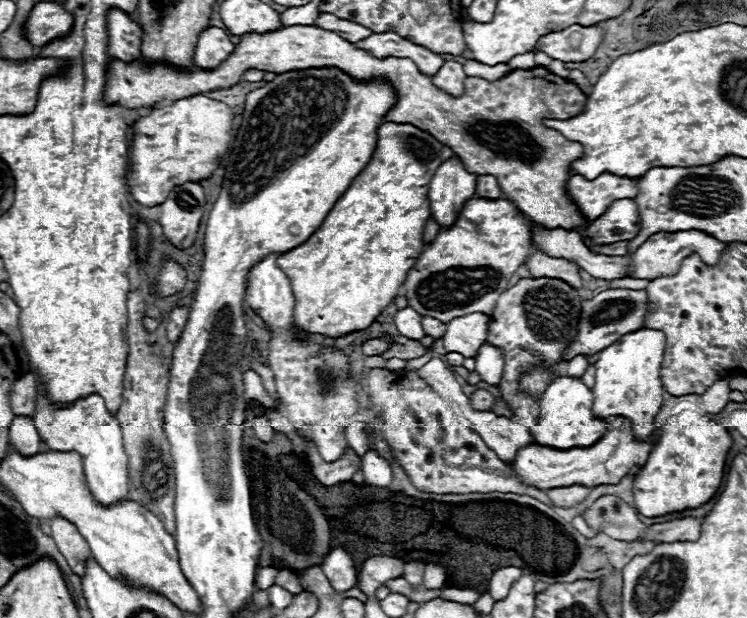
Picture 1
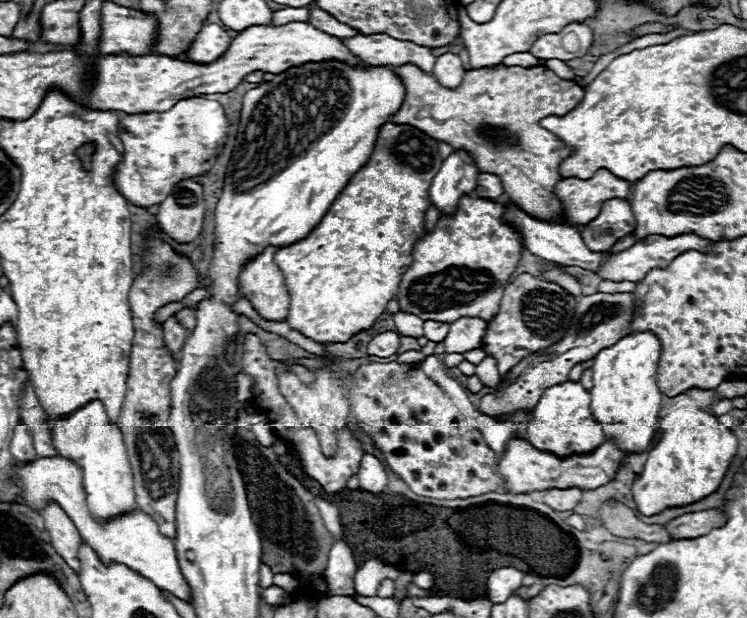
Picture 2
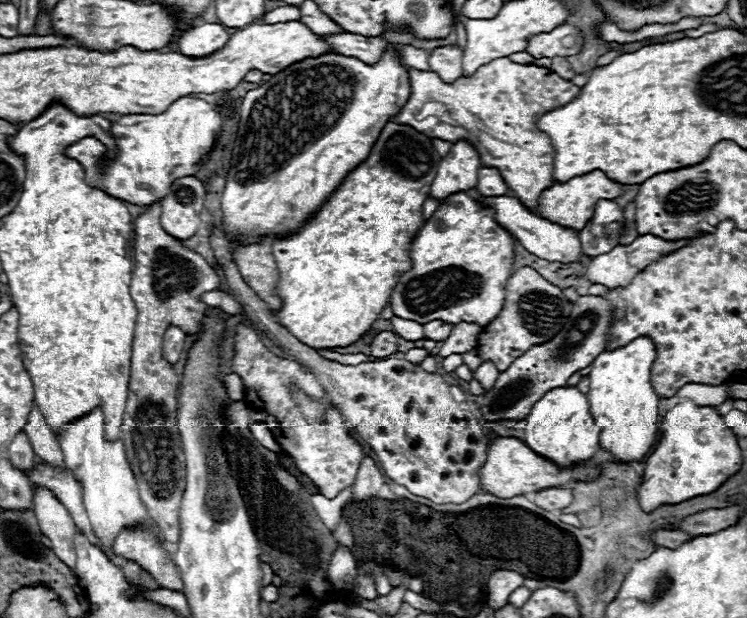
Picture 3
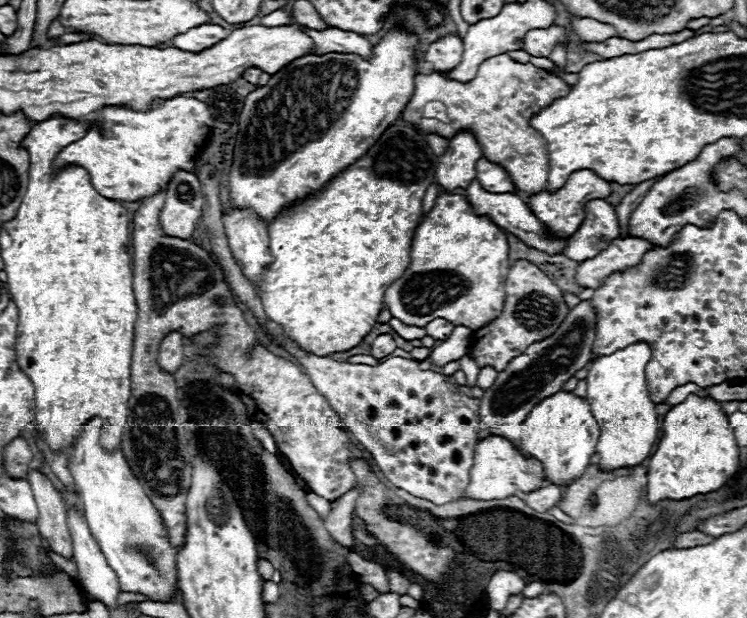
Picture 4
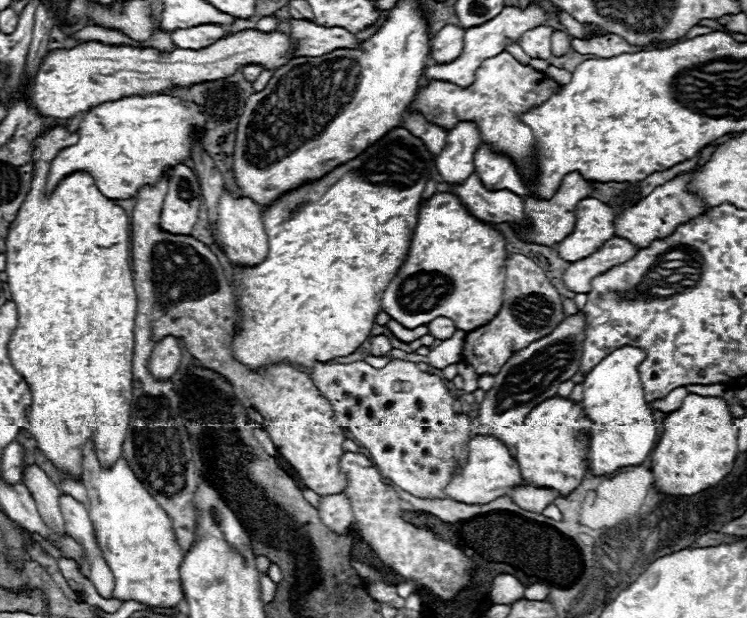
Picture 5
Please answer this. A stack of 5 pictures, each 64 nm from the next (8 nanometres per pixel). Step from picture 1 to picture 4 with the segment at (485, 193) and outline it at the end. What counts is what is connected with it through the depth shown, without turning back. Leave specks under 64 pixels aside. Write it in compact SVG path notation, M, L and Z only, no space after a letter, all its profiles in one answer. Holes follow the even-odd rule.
M482 156L478 160L476 178L482 184L482 188L488 190L488 192L496 192L496 194L500 194L500 192L516 192L516 186L512 182L510 174L500 164L490 162L486 156Z

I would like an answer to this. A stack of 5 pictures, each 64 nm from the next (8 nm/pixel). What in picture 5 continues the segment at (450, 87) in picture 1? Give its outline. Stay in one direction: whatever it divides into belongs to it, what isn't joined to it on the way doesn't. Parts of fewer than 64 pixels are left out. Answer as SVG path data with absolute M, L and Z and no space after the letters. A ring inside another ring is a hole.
M448 24L432 40L432 60L434 62L452 62L462 52L464 28Z

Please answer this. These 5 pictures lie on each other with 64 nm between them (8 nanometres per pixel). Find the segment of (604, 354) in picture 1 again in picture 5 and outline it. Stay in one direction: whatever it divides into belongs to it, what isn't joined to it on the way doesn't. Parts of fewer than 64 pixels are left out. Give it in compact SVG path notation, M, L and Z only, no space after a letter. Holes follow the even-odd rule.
M622 346L618 350L614 350L612 354L608 354L600 364L594 366L594 370L586 376L586 380L582 382L584 386L584 398L582 398L582 408L586 418L590 418L590 422L594 424L592 430L588 430L590 436L590 444L588 444L588 468L592 470L594 476L602 476L602 474L612 474L618 468L626 468L626 466L638 466L646 460L646 456L652 452L656 438L658 438L658 430L656 424L652 420L652 410L644 398L644 390L642 390L642 382L638 376L638 364L644 360L644 352L640 348L634 346Z

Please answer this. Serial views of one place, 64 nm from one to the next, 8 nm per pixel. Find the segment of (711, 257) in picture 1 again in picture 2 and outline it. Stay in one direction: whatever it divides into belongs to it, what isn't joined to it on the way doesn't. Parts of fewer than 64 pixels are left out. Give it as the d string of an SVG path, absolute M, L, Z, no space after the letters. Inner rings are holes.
M652 234L652 236L646 236L644 240L636 242L628 250L622 250L616 254L606 254L608 260L604 264L600 264L600 270L596 272L596 276L602 280L610 280L610 282L624 282L624 280L636 282L636 280L642 280L652 268L666 268L678 254L682 254L686 250L708 252L708 240L700 238L696 234L682 234L682 236L674 236L674 238Z

